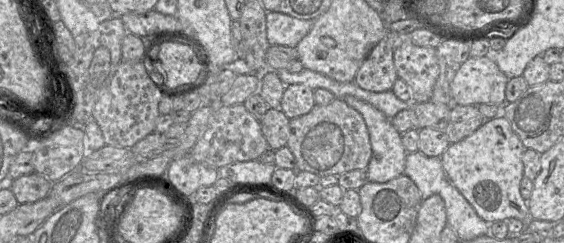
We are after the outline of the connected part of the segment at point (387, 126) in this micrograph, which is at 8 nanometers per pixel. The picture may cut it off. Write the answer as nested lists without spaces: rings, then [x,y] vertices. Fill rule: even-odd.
[[[345,96],[343,100],[362,115],[369,132],[372,156],[366,168],[367,180],[386,183],[404,174],[407,152],[390,119],[354,96]]]

